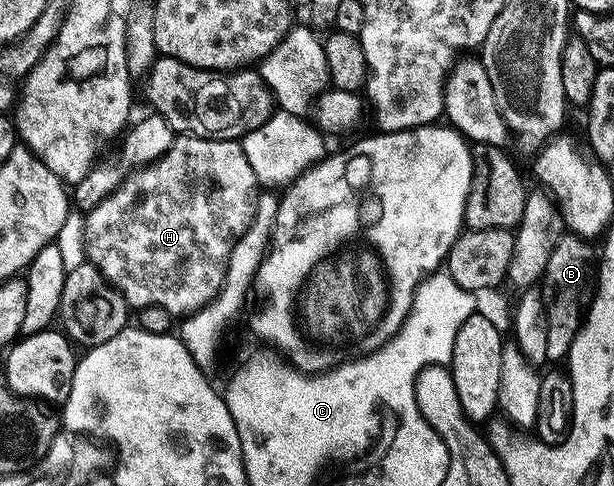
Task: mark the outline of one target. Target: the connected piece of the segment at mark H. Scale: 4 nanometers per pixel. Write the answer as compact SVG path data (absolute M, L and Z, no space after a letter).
M184 135L174 136L172 147L157 161L153 162L152 165L145 165L142 169L134 170L115 192L107 195L107 199L103 199L103 203L99 203L99 207L88 210L84 214L85 256L124 295L125 302L134 310L158 305L174 315L194 313L196 309L203 308L221 289L233 244L238 241L243 235L243 231L251 223L253 211L257 206L258 192L257 176L255 171L251 171L251 163L247 163L247 155L243 155L240 140L228 141L227 139L203 139L202 137L187 137Z

